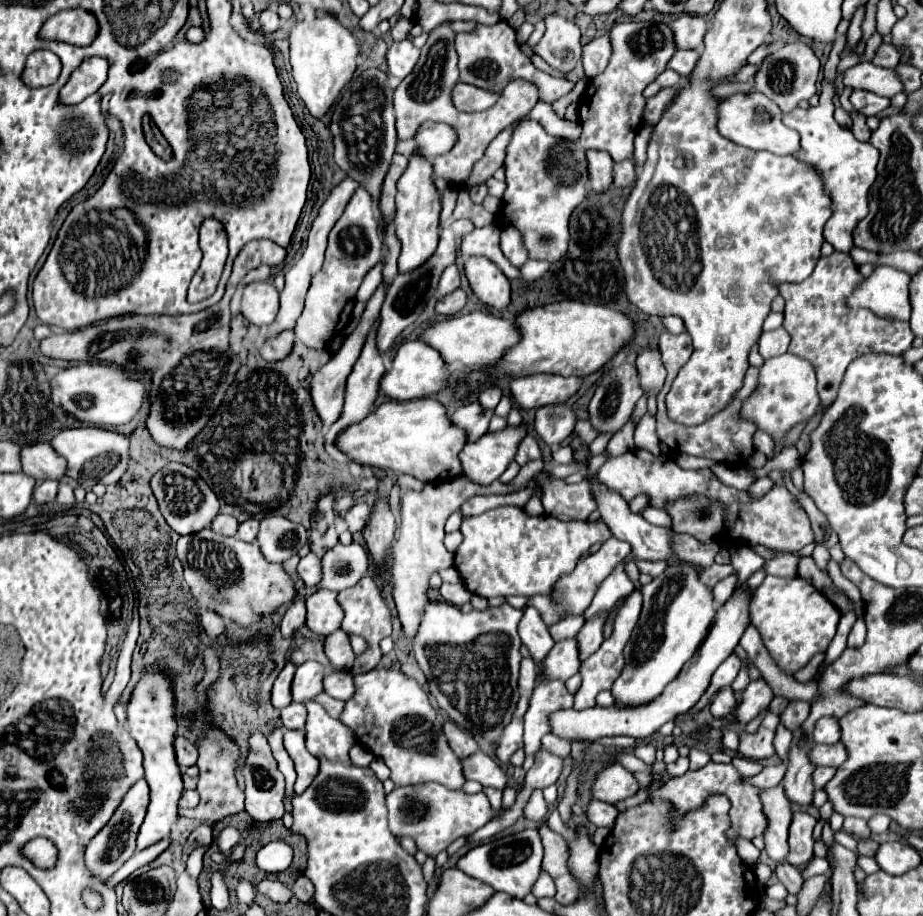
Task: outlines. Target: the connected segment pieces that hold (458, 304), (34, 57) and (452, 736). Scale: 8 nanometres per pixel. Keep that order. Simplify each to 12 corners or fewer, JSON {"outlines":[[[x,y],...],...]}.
{"outlines":[[[463,288],[437,300],[435,312],[453,316],[467,302]],[[51,50],[29,54],[23,82],[31,88],[51,86],[61,60]],[[445,722],[443,732],[461,760],[479,750],[469,732]]]}

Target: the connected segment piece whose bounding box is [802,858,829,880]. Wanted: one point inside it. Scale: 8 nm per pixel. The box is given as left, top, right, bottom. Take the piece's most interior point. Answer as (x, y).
(816, 866)

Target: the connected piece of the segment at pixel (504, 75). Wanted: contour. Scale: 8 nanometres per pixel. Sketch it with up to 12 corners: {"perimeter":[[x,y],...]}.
{"perimeter":[[505,22],[455,34],[461,82],[501,92],[513,78],[553,102],[573,82],[537,70]]}

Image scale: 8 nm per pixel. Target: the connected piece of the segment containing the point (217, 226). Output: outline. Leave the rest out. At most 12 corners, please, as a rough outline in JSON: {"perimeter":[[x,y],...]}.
{"perimeter":[[203,220],[203,260],[189,285],[189,302],[217,290],[227,260],[219,220]]}

